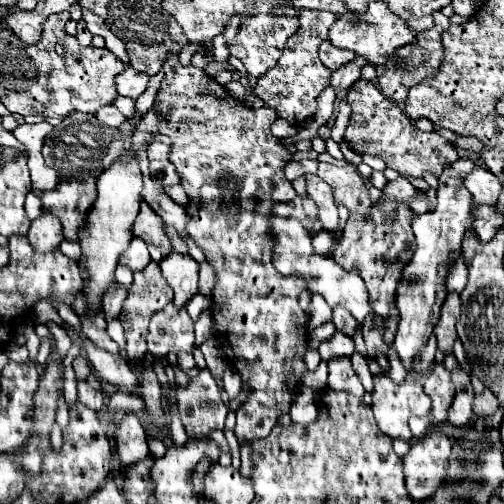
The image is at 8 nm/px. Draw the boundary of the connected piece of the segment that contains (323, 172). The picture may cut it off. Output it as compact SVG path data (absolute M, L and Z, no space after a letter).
M320 164L318 176L332 186L336 204L346 204L348 210L352 212L368 214L372 206L370 194L352 164L344 164L344 166Z

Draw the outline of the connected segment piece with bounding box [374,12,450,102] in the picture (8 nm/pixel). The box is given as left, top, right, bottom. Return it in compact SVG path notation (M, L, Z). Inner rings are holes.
M436 12L434 22L436 22L434 28L420 32L412 44L398 48L394 54L388 56L388 60L384 64L374 66L376 74L380 76L378 84L380 84L380 92L384 96L390 96L394 100L404 102L406 96L408 96L408 90L412 86L422 84L426 78L436 76L440 72L440 64L442 64L442 58L444 58L444 48L442 48L442 42L440 42L440 34L450 28L450 20L442 12Z

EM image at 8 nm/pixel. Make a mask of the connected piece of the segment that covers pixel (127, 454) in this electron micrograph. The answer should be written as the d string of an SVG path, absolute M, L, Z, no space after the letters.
M126 414L120 422L120 426L114 432L118 442L118 456L122 464L136 464L150 456L148 444L146 444L146 430L138 422L136 416Z

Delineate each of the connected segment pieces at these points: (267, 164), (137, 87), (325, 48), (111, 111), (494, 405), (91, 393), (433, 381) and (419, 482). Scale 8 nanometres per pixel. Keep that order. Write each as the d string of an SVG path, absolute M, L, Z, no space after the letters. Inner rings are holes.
M178 56L168 58L162 70L166 72L166 78L162 80L160 92L156 96L156 110L160 110L160 114L164 114L168 122L160 126L160 132L172 138L170 162L176 166L182 178L182 186L190 198L190 212L194 214L194 218L188 224L188 234L198 242L198 246L202 246L206 260L218 274L218 282L212 292L212 316L216 322L216 332L222 334L222 340L224 334L228 334L228 340L224 340L226 360L230 366L234 362L232 368L242 376L242 382L248 384L250 392L250 398L236 410L238 422L234 434L240 442L266 438L268 430L272 430L272 426L276 424L276 418L288 412L294 392L300 386L300 378L306 372L304 360L296 358L296 354L300 352L304 356L307 350L300 349L300 343L294 346L294 340L307 340L306 324L302 324L302 320L306 320L308 316L298 304L298 296L306 290L306 282L302 276L282 276L280 272L276 272L272 264L276 240L268 230L272 206L276 202L288 202L296 198L292 182L284 176L284 162L292 160L292 154L284 146L280 146L278 138L270 134L270 126L276 118L276 112L272 108L248 108L246 104L234 100L216 80L206 76L202 70L194 66L182 66L178 62ZM280 352L282 356L284 352L290 356L276 360Z
M128 66L118 78L116 78L116 88L120 96L128 98L138 98L146 88L148 88L148 74L142 74Z
M324 40L320 44L320 60L324 66L328 66L330 70L340 68L344 62L352 62L352 50L344 50L344 48L336 48L330 40Z
M104 106L104 108L100 108L98 112L96 112L96 118L102 122L102 124L106 124L106 126L112 126L112 128L118 128L126 118L124 118L124 114L116 108L116 106Z
M472 376L472 386L474 386L474 394L476 394L474 396L474 414L480 418L492 416L500 406L498 396L492 390L488 390L478 376Z
M84 380L78 382L78 400L80 400L84 406L96 410L96 412L102 410L102 406L104 406L102 392L100 392L100 390L94 390L94 388L88 386Z
M434 362L426 382L424 382L424 392L432 398L432 416L436 422L446 420L446 410L452 404L454 398L454 384L450 380L450 370L444 368L444 364Z
M432 432L412 444L410 452L404 456L406 490L412 500L422 502L438 490L448 470L450 452L452 442L442 432Z

